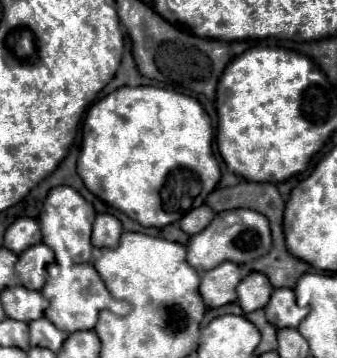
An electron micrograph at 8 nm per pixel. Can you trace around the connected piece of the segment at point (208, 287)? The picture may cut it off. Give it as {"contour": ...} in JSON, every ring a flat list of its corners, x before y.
{"contour":[[224,261,216,269,210,269,202,275,200,295,208,309,222,307,236,301,236,285,242,281,242,269,236,263]]}

